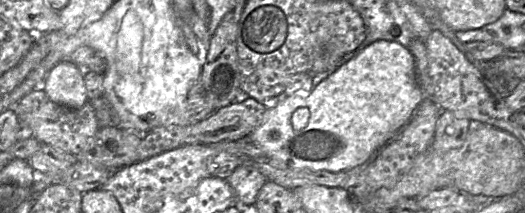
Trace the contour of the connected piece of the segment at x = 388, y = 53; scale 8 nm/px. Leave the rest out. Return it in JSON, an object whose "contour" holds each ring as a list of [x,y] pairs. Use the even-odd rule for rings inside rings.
{"contour":[[[377,40],[361,48],[355,53],[345,56],[350,56],[350,58],[345,62],[340,63],[331,74],[318,83],[318,85],[313,87],[309,92],[296,92],[295,94],[289,96],[282,95],[276,100],[275,103],[266,104],[267,108],[263,115],[262,122],[249,135],[250,140],[264,152],[266,157],[285,162],[293,169],[326,170],[330,172],[350,170],[363,164],[376,151],[381,150],[396,135],[396,133],[402,130],[409,122],[417,106],[423,99],[422,91],[418,85],[418,77],[416,77],[414,59],[409,49],[397,42]],[[301,108],[306,108],[308,110],[308,119],[307,122],[305,122],[304,127],[295,129],[292,126],[291,116],[295,110]]]}

